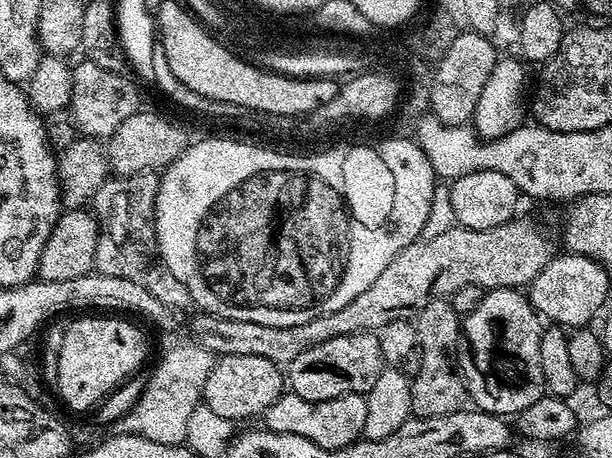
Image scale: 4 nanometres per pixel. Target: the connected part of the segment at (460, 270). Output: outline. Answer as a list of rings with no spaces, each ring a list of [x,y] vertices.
[[[513,218],[506,221],[502,226],[494,226],[490,230],[470,230],[453,226],[446,230],[444,234],[439,234],[436,238],[429,240],[418,239],[410,246],[406,246],[354,298],[354,302],[346,302],[342,310],[334,310],[330,314],[322,314],[318,318],[310,318],[310,322],[301,322],[298,326],[262,326],[262,322],[242,322],[238,318],[222,318],[215,316],[212,312],[196,310],[192,316],[192,336],[195,343],[201,344],[207,352],[212,353],[213,357],[233,356],[234,354],[251,354],[254,358],[266,358],[274,362],[277,366],[286,366],[298,358],[298,354],[303,354],[305,350],[310,350],[310,346],[319,346],[321,342],[330,342],[330,338],[342,338],[342,334],[358,334],[359,332],[376,332],[386,322],[395,320],[412,320],[423,310],[431,300],[442,300],[450,298],[454,290],[462,290],[462,286],[482,286],[486,290],[494,288],[515,288],[523,289],[532,283],[533,278],[546,267],[553,258],[554,249],[548,241],[548,236],[532,220],[520,220]]]

